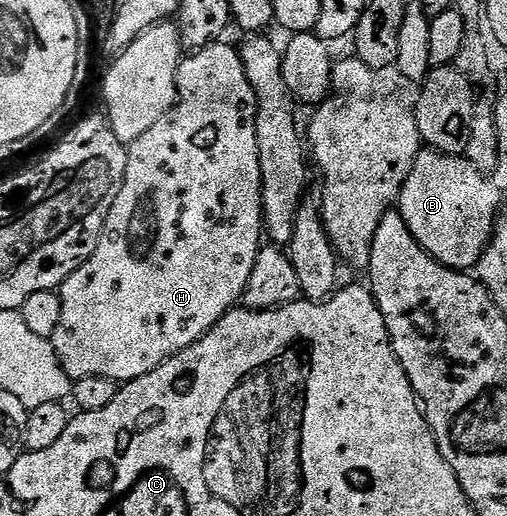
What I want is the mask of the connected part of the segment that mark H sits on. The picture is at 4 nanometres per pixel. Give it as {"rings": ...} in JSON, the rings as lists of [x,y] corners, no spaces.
{"rings":[[[214,41],[209,46],[204,47],[202,51],[194,51],[188,57],[182,58],[181,64],[177,67],[177,103],[173,106],[173,110],[169,112],[165,118],[161,119],[155,125],[151,125],[151,129],[147,129],[147,133],[143,133],[143,137],[139,137],[139,141],[128,144],[127,150],[127,173],[123,185],[119,189],[119,193],[115,197],[115,201],[111,205],[111,209],[105,218],[103,225],[103,233],[99,237],[99,241],[95,245],[95,253],[91,253],[91,257],[86,263],[81,263],[70,273],[65,282],[59,288],[61,304],[63,305],[63,313],[59,317],[59,329],[55,329],[51,340],[55,353],[61,362],[61,368],[69,374],[70,380],[76,381],[83,377],[107,377],[114,381],[128,381],[138,379],[147,373],[151,373],[151,369],[155,369],[173,355],[178,355],[183,349],[187,349],[195,341],[199,341],[202,335],[209,332],[209,328],[217,323],[227,311],[232,311],[238,306],[239,300],[244,296],[247,289],[247,277],[251,277],[251,268],[255,265],[255,257],[257,252],[263,246],[263,216],[261,213],[261,170],[259,169],[259,141],[257,140],[257,98],[251,89],[251,81],[247,81],[247,73],[243,69],[243,61],[241,60],[240,50],[236,46],[228,47],[225,41]]]}

